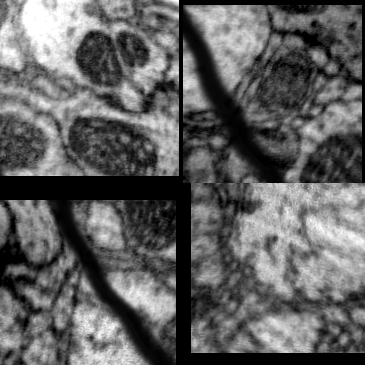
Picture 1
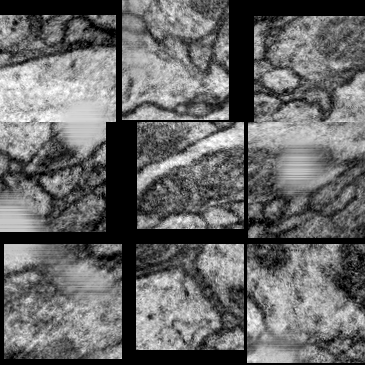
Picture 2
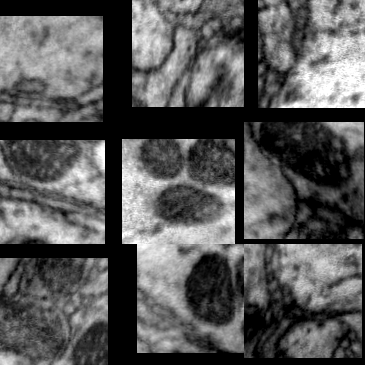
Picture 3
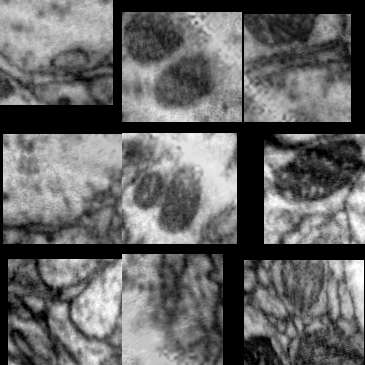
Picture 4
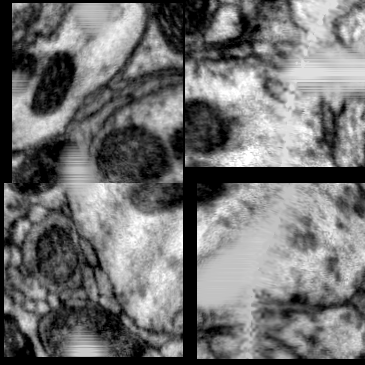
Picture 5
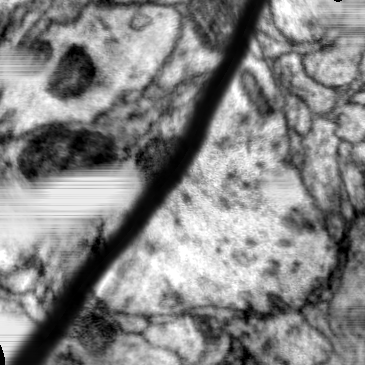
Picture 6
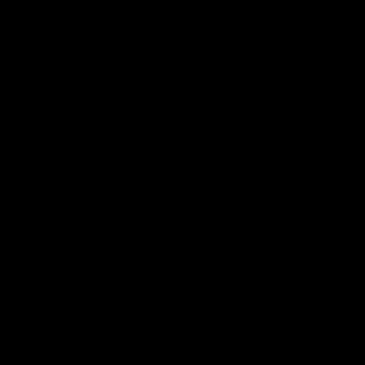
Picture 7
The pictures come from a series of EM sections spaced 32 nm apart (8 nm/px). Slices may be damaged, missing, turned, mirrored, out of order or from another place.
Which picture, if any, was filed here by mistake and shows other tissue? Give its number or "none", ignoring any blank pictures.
2

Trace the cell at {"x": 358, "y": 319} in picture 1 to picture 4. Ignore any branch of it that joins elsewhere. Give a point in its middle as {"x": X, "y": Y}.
{"x": 104, "y": 89}

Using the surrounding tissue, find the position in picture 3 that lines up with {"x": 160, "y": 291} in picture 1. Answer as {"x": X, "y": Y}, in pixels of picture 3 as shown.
{"x": 58, "y": 222}

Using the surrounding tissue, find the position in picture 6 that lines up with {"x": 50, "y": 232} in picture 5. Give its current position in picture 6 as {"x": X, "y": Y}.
{"x": 78, "y": 249}

